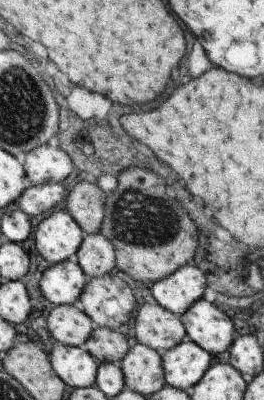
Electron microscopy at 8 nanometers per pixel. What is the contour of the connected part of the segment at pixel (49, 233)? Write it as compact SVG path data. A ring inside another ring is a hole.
M65 210L53 212L35 229L35 247L43 259L55 264L77 252L84 232Z

